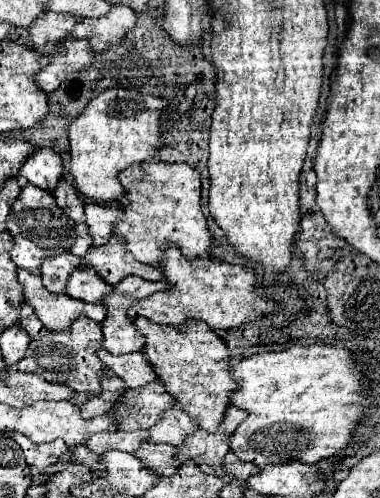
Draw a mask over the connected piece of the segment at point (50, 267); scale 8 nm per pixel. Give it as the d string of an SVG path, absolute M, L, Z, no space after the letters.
M62 253L58 257L44 259L44 265L42 265L44 287L52 293L64 293L72 271L78 269L78 263L82 263L80 257L72 253Z

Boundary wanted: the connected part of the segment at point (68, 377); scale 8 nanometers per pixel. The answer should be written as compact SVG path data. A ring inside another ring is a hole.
M80 317L72 323L68 333L50 333L42 339L32 339L26 355L22 361L18 361L18 371L30 371L34 375L40 375L42 379L50 383L62 383L68 385L74 391L84 391L90 395L100 395L100 373L106 373L104 363L98 359L96 351L102 347L102 325L98 321L92 321L88 317Z

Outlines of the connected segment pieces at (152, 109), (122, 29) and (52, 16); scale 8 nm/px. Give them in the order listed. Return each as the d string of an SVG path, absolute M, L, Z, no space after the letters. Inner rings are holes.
M106 89L92 99L70 125L70 173L74 175L76 189L98 203L116 201L126 195L126 189L118 181L118 173L132 163L152 161L156 157L156 149L164 145L162 113L166 109L168 103L164 103L164 99L130 89Z
M114 5L98 19L82 19L72 31L72 39L88 39L94 51L104 51L118 45L134 25L136 13L130 7Z
M48 11L46 15L38 17L34 25L28 29L30 33L30 43L36 51L50 55L54 53L56 45L66 41L74 25L80 21L76 15L66 15L66 13L52 13ZM46 45L46 47L44 47Z

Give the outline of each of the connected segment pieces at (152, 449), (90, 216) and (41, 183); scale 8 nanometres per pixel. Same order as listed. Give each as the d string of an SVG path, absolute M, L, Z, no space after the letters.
M144 443L140 449L142 449L142 451L138 451L136 457L138 457L138 459L144 459L146 465L150 463L160 475L172 475L172 473L174 473L176 453L180 451L180 447Z
M96 203L86 205L86 223L90 227L92 239L96 239L94 245L104 245L106 239L112 237L116 219L120 215L122 215L120 209L112 205L96 205Z
M38 149L26 159L20 169L20 175L24 175L32 185L40 189L54 191L54 187L62 179L62 171L64 165L58 153L54 153L52 149Z

